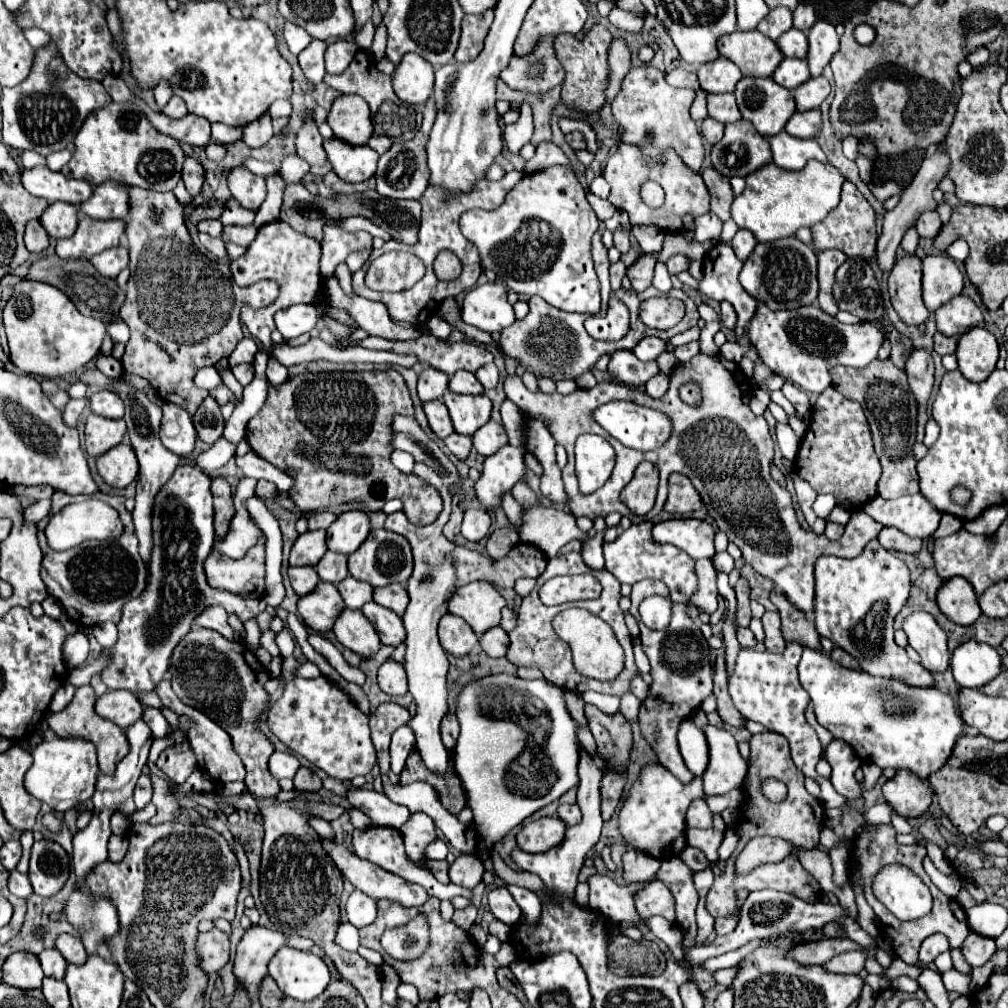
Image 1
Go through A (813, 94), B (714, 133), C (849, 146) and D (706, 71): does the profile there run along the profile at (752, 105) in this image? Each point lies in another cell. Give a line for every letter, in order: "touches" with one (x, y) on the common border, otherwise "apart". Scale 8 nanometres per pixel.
A: touches (794, 100)
B: apart
C: apart
D: touches (736, 84)

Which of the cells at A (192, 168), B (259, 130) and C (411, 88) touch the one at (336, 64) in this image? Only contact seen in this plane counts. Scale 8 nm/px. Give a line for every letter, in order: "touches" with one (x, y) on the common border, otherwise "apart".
A: apart
B: apart
C: apart

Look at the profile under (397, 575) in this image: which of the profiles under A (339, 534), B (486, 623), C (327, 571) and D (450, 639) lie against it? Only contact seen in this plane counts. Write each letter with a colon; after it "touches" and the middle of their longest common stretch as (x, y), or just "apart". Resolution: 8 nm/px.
A: touches (361, 544)
B: apart
C: touches (347, 565)
D: apart

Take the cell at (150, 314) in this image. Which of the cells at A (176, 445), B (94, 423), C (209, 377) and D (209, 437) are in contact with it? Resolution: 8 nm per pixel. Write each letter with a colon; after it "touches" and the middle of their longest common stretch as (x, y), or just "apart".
A: touches (179, 406)
B: apart
C: touches (196, 373)
D: touches (200, 404)

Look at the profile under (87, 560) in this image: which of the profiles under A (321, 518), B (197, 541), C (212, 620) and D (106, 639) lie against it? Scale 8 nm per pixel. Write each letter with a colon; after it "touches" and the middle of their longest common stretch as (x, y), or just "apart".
A: apart
B: touches (134, 598)
C: apart
D: touches (104, 622)

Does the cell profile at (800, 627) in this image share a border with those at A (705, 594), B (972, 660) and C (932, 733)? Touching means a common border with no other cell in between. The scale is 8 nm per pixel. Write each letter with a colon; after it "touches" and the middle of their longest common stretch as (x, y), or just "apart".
A: apart
B: apart
C: touches (812, 647)

